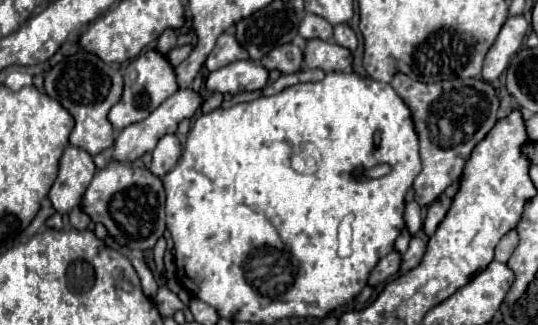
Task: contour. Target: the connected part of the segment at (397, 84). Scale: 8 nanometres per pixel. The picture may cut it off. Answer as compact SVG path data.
M396 73L392 87L406 101L412 111L416 133L420 139L420 157L422 171L414 181L414 199L420 205L430 205L436 201L448 185L460 179L464 163L470 157L470 151L480 143L486 133L494 127L498 119L498 97L490 83L482 79L452 79L438 83L420 83L412 81L404 73Z

